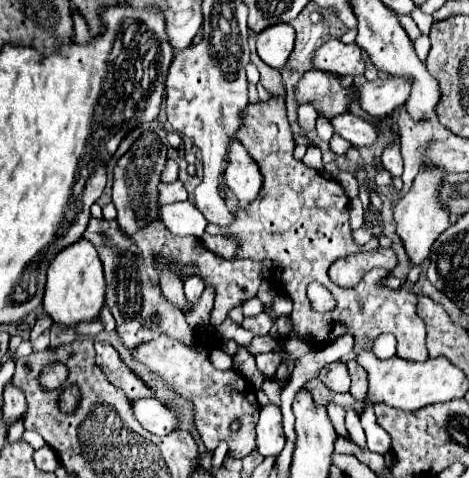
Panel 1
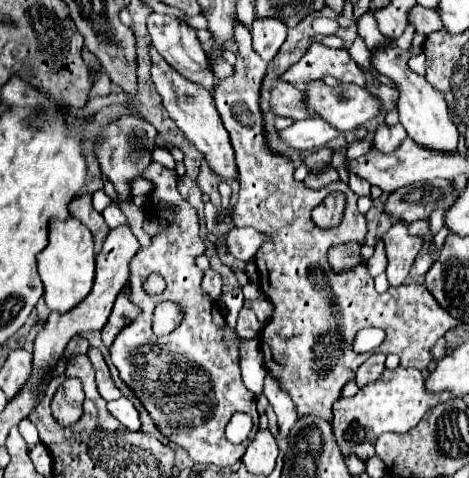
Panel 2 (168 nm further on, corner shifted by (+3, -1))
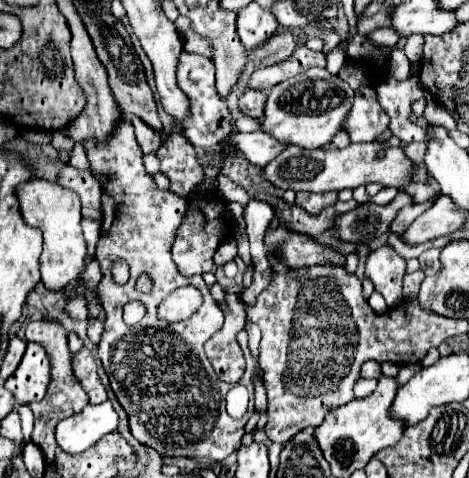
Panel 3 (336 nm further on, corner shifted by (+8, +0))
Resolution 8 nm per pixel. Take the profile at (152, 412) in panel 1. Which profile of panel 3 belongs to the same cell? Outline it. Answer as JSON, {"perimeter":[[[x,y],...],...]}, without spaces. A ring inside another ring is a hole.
{"perimeter":[[[110,400],[98,406],[88,404],[82,412],[72,414],[58,422],[56,442],[62,450],[70,454],[80,454],[94,446],[108,432],[114,432],[116,426],[118,414],[114,412]]]}

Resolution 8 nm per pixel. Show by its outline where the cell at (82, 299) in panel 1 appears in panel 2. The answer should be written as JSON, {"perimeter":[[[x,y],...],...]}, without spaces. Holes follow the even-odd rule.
{"perimeter":[[[67,219],[67,221],[53,221],[49,227],[49,245],[41,255],[37,255],[39,263],[39,275],[45,285],[45,303],[51,311],[65,313],[85,295],[89,295],[95,279],[95,253],[93,253],[93,237],[91,231],[81,225],[77,219]]]}

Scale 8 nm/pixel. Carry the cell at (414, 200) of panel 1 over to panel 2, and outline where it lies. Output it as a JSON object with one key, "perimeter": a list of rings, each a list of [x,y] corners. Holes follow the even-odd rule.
{"perimeter":[[[395,221],[393,227],[383,235],[385,251],[387,251],[387,279],[393,287],[405,283],[409,267],[417,253],[423,249],[423,239],[417,235],[411,235],[407,231],[407,223]]]}

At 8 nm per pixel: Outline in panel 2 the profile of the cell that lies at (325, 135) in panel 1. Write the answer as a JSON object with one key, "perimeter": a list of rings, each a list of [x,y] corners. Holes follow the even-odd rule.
{"perimeter":[[[333,152],[330,163],[337,170],[340,180],[347,183],[349,174],[345,169],[345,155],[342,155],[340,152]]]}

